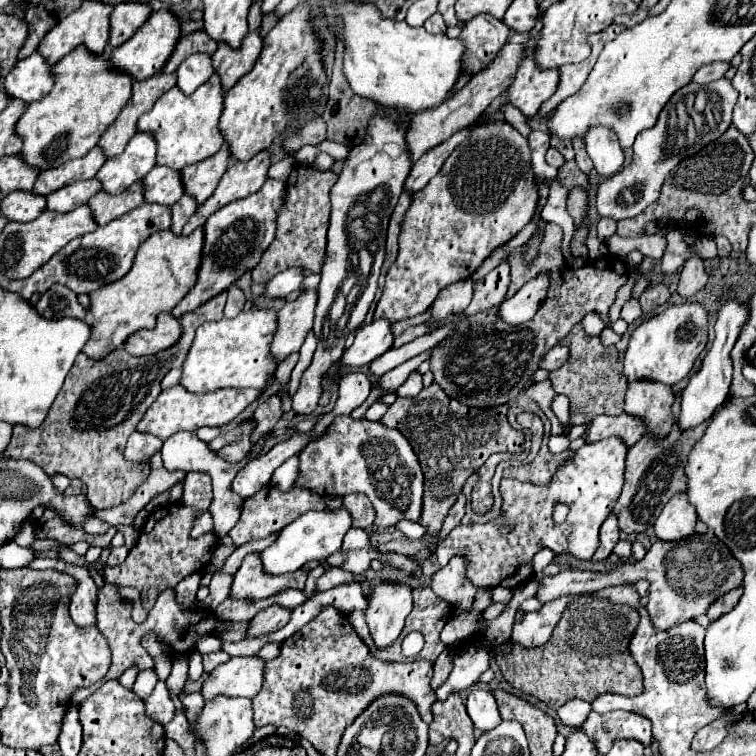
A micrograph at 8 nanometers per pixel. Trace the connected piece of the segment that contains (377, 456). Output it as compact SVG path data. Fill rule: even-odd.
M335 416L327 432L313 440L299 454L301 474L297 486L309 488L321 496L363 492L371 498L377 518L375 526L393 526L401 520L419 522L423 510L423 470L407 438L381 422Z

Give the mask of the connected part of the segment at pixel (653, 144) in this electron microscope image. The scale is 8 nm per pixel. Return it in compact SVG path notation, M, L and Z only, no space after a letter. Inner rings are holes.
M721 78L707 86L699 86L691 82L683 90L679 90L671 102L661 110L655 128L643 130L639 138L633 144L633 162L617 172L615 176L601 182L597 190L597 212L599 216L609 216L615 220L633 218L641 214L649 204L653 204L659 198L659 190L663 184L663 178L673 170L683 158L699 152L703 146L719 138L729 126L731 126L731 112L737 102L737 90L731 86L731 80ZM697 98L697 102L695 102ZM675 104L681 104L681 110L689 110L689 124L681 126L677 122ZM703 106L703 108L701 108Z

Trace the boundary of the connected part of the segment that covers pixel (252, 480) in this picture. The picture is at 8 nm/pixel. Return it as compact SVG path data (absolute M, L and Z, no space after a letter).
M311 432L307 434L293 434L289 440L275 444L267 454L261 454L247 462L235 476L231 484L231 492L239 496L253 496L261 488L269 486L271 474L277 466L281 466L287 458L299 454L309 442L311 442Z

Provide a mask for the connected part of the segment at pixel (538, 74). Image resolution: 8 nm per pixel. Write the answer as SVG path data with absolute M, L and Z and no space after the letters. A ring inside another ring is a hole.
M525 58L509 88L509 102L527 118L535 116L539 106L555 94L559 86L559 68L539 68L535 58Z

